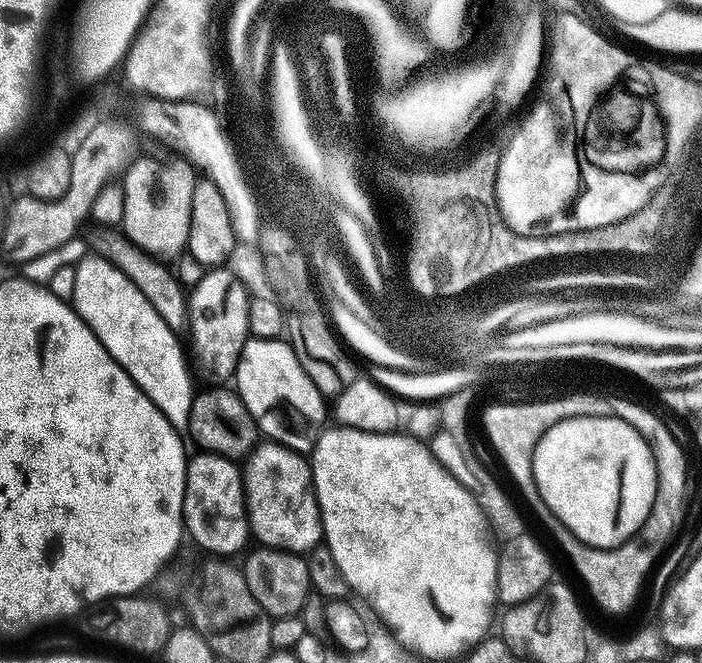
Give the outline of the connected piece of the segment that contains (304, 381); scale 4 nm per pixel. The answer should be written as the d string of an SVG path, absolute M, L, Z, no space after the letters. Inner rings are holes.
M249 338L244 349L240 351L240 357L236 362L236 370L234 373L236 385L234 391L240 400L246 406L246 410L258 422L261 429L272 428L280 419L283 418L284 412L292 412L292 416L296 420L305 420L308 424L323 425L326 420L326 397L318 390L318 386L314 386L314 382L310 382L306 370L302 370L302 366L298 362L298 358L294 354L292 345L283 339L275 340L257 340Z

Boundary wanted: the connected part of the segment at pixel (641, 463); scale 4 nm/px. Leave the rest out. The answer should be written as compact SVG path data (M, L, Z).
M583 415L550 426L536 443L532 473L546 506L583 544L616 548L641 528L654 506L656 467L635 423Z

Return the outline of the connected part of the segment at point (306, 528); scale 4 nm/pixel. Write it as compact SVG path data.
M260 442L243 461L242 471L248 526L263 547L307 554L321 543L320 507L312 486L312 465L301 453L279 442Z

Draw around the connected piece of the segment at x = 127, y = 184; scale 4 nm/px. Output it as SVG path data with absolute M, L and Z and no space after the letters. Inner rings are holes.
M180 158L173 159L173 164L166 165L161 172L158 161L140 159L133 159L122 173L122 232L129 243L136 245L148 256L160 262L168 262L171 256L171 260L179 257L188 247L192 195L198 176L192 165Z

